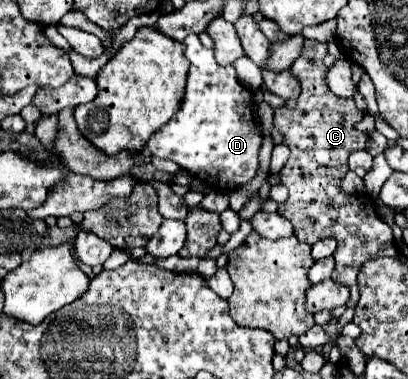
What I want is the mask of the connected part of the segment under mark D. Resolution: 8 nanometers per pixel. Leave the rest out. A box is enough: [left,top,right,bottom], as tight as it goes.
[148,35,262,189]

